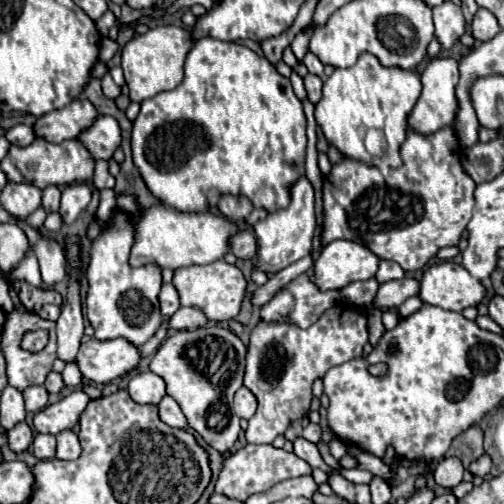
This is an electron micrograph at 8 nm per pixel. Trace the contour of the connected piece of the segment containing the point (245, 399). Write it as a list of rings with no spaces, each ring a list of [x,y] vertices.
[[[240,387],[236,391],[236,397],[234,397],[234,413],[238,417],[242,417],[242,419],[250,419],[256,413],[256,397],[246,387]]]

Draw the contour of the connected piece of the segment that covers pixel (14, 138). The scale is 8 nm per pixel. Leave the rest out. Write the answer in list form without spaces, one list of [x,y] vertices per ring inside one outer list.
[[[16,125],[16,127],[8,129],[6,139],[8,139],[12,145],[26,147],[26,145],[30,145],[30,143],[36,139],[36,133],[34,133],[34,129],[28,127],[28,125]]]

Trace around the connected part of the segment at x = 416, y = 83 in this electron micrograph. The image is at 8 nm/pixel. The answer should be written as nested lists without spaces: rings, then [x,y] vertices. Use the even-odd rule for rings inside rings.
[[[362,53],[352,67],[334,69],[324,81],[322,99],[316,105],[316,121],[322,127],[328,143],[336,145],[344,157],[368,165],[386,163],[388,167],[400,165],[400,145],[408,133],[408,113],[420,97],[420,75],[414,69],[396,69],[380,65],[374,53]],[[368,129],[380,129],[386,135],[388,151],[384,159],[372,157],[364,147]]]

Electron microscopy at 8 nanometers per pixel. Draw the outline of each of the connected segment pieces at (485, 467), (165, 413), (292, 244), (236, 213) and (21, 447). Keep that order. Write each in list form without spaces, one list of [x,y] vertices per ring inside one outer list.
[[[484,453],[484,455],[480,455],[476,461],[470,463],[468,471],[470,471],[472,475],[478,475],[478,477],[488,477],[490,467],[492,467],[492,461],[490,461],[490,457]]]
[[[166,395],[166,397],[160,401],[158,407],[160,407],[160,419],[162,419],[166,425],[178,427],[178,429],[186,429],[186,427],[188,427],[188,421],[186,421],[180,405],[176,405],[176,401],[174,401],[172,397]]]
[[[300,177],[292,187],[292,201],[286,209],[268,213],[266,219],[254,225],[254,235],[258,239],[258,259],[256,265],[262,271],[280,271],[290,263],[310,255],[312,251],[312,237],[316,229],[316,215],[314,215],[314,189],[306,177]]]
[[[222,195],[218,201],[218,209],[228,219],[246,219],[254,205],[246,197],[234,197],[234,195]]]
[[[20,421],[16,423],[10,431],[8,431],[8,445],[12,451],[20,453],[20,451],[26,451],[30,447],[34,439],[34,433],[32,433],[32,427],[26,423],[26,421]]]

